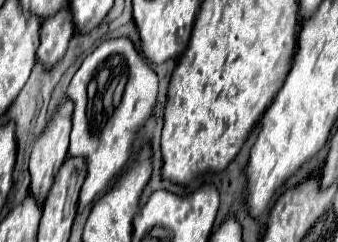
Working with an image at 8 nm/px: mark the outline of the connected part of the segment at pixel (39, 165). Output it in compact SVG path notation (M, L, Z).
M64 100L58 112L48 122L44 134L34 144L34 150L30 156L30 174L32 174L30 192L38 200L38 204L44 204L52 188L54 176L68 156L72 108L74 108L72 102Z

